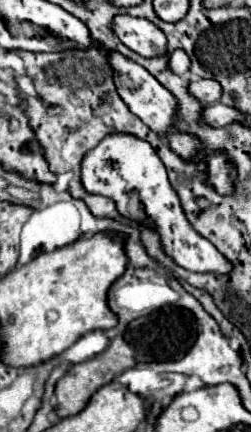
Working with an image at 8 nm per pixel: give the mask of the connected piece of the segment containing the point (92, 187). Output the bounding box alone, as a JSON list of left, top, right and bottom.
[81,132,233,274]

